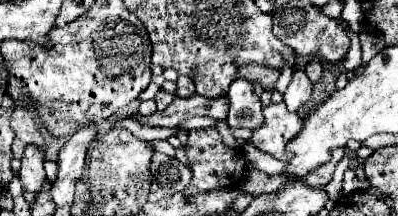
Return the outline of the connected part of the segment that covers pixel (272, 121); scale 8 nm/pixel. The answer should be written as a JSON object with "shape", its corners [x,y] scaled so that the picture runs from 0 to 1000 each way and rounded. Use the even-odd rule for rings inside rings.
{"shape":[[[716,472],[661,500],[661,528],[666,528],[666,583],[636,602],[631,667],[661,704],[691,722],[696,741],[721,750],[726,704],[716,694],[716,676],[756,602],[761,546],[751,519],[726,519]]]}

